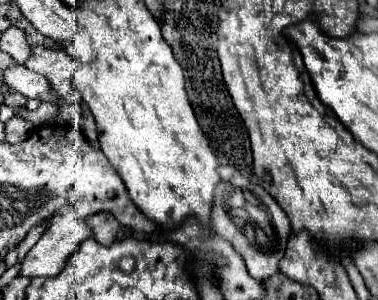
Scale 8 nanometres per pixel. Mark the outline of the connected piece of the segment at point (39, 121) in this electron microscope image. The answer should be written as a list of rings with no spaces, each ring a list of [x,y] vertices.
[[[43,102],[35,111],[29,111],[24,108],[16,111],[16,113],[20,117],[33,122],[35,128],[39,128],[44,125],[53,125],[55,123],[57,105]]]

